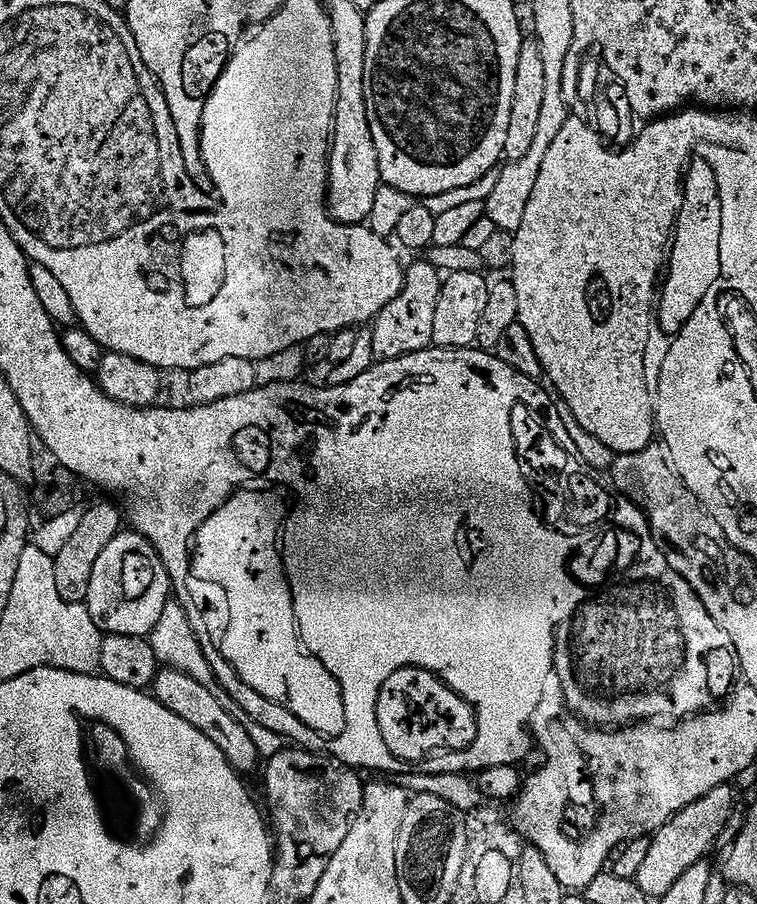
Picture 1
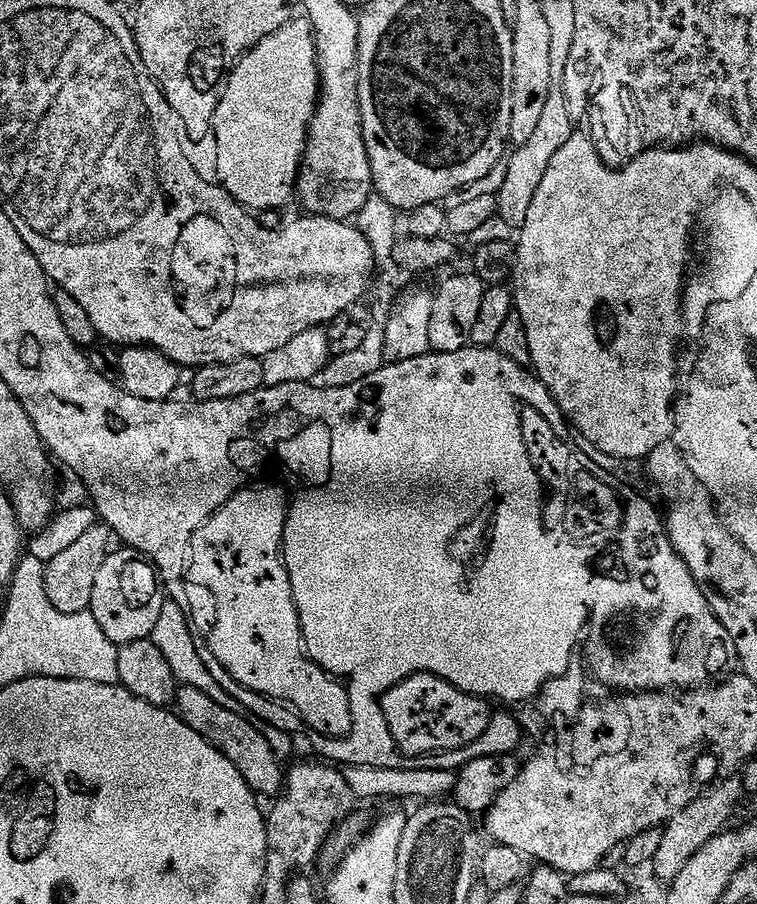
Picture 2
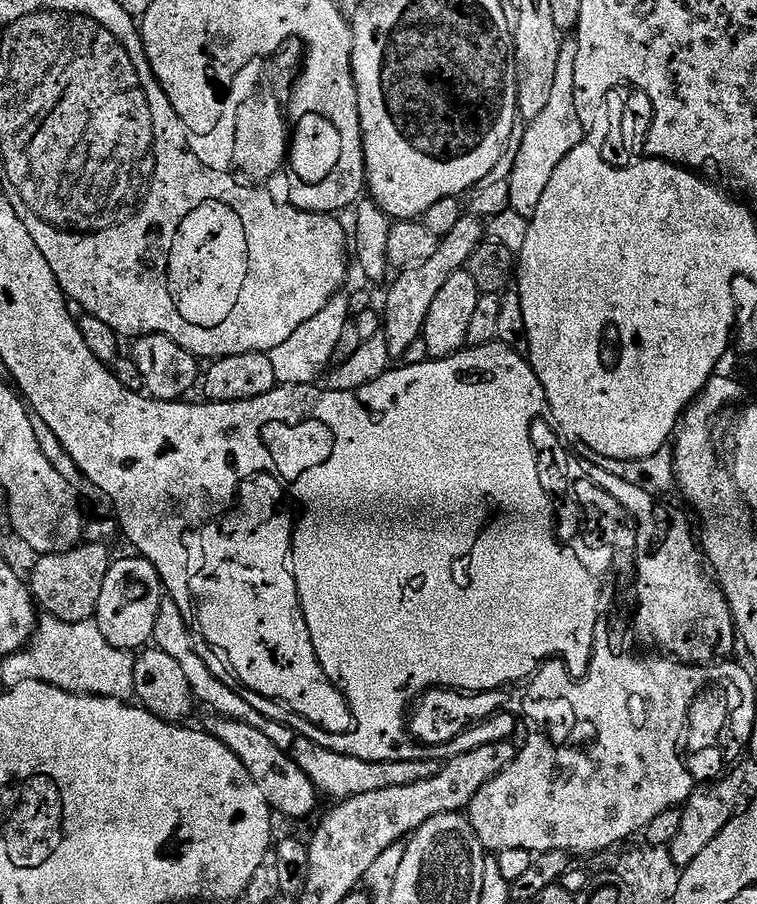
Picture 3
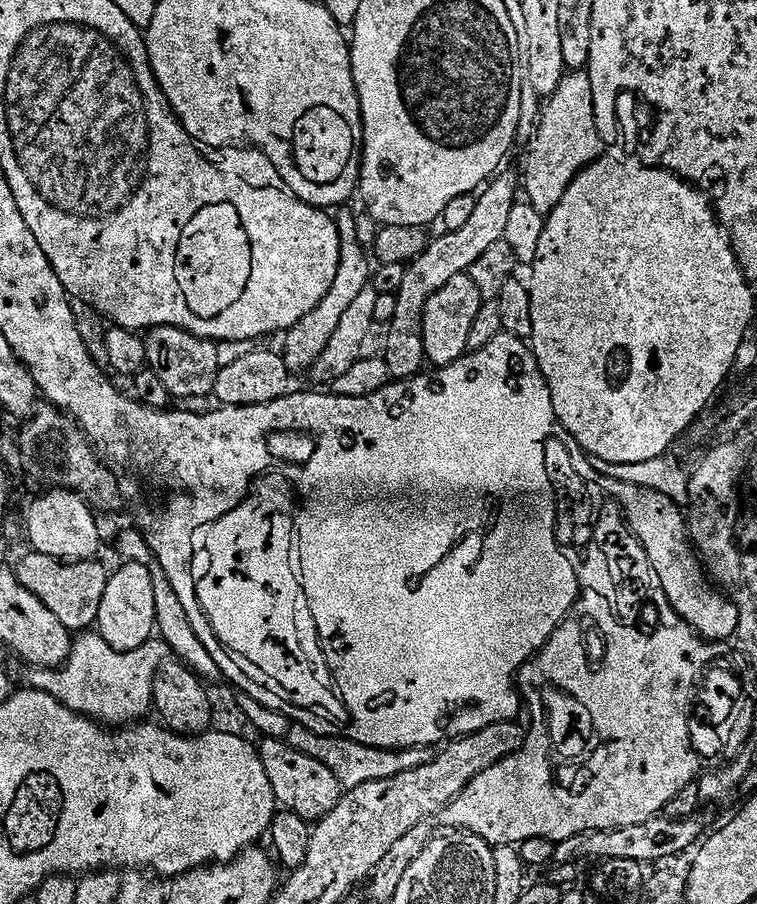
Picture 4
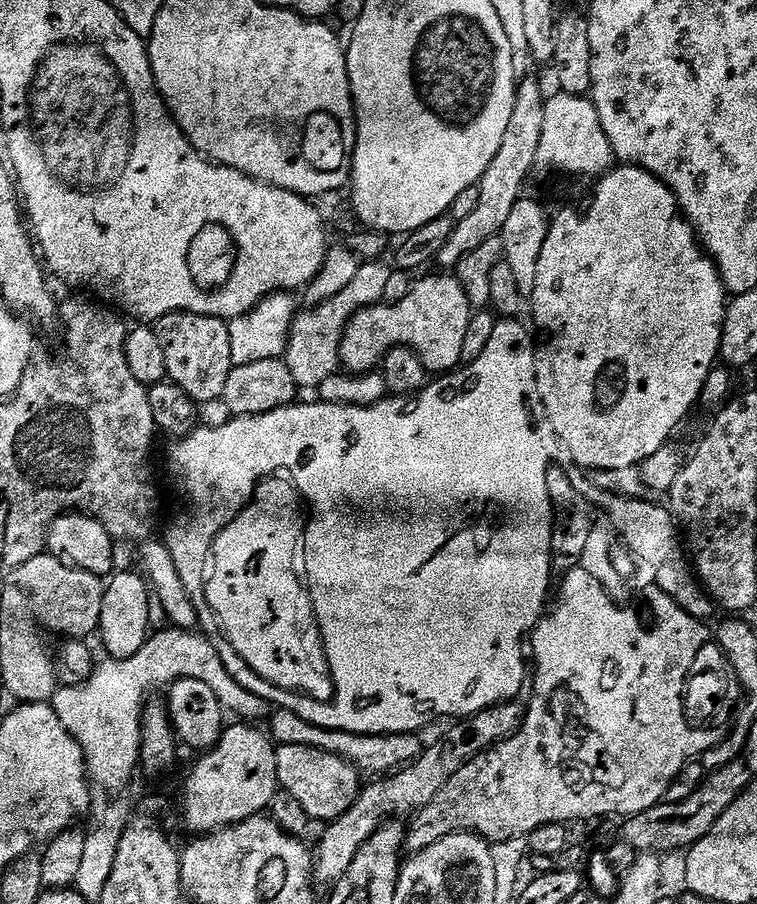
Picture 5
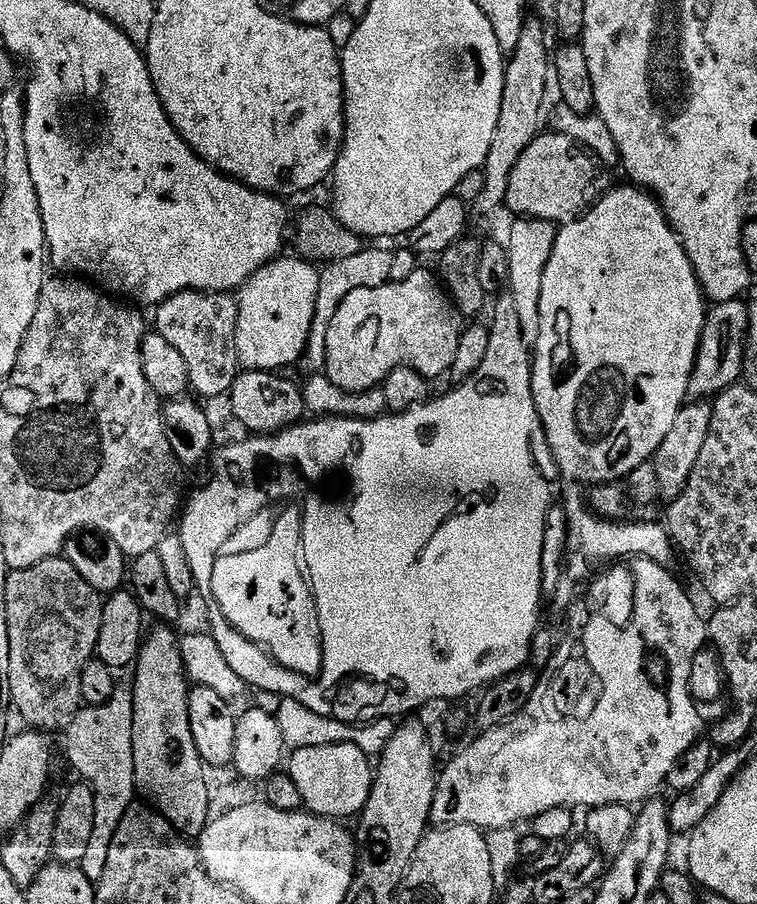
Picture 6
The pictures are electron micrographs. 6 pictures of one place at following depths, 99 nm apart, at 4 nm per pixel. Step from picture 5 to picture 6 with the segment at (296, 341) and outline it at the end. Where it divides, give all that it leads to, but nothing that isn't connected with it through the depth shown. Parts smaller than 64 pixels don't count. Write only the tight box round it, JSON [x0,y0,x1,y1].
[300,246,393,374]

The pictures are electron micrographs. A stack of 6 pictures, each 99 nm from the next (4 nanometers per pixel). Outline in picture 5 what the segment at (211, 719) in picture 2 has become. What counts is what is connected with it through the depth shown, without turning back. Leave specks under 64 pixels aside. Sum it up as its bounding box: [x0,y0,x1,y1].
[276,744,362,821]

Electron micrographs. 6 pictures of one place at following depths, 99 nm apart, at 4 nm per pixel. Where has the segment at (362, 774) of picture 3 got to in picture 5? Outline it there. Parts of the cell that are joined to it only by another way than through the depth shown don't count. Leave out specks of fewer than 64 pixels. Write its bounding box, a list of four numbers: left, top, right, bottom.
[270,708,413,774]

